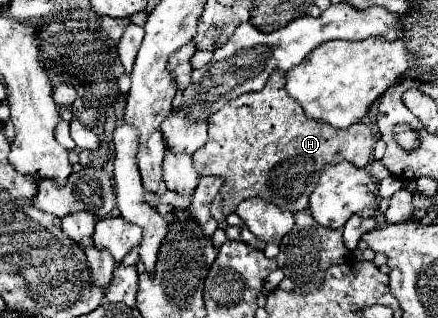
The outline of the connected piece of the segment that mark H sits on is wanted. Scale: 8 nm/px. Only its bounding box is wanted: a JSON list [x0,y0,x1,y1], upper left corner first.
[192,70,374,222]

